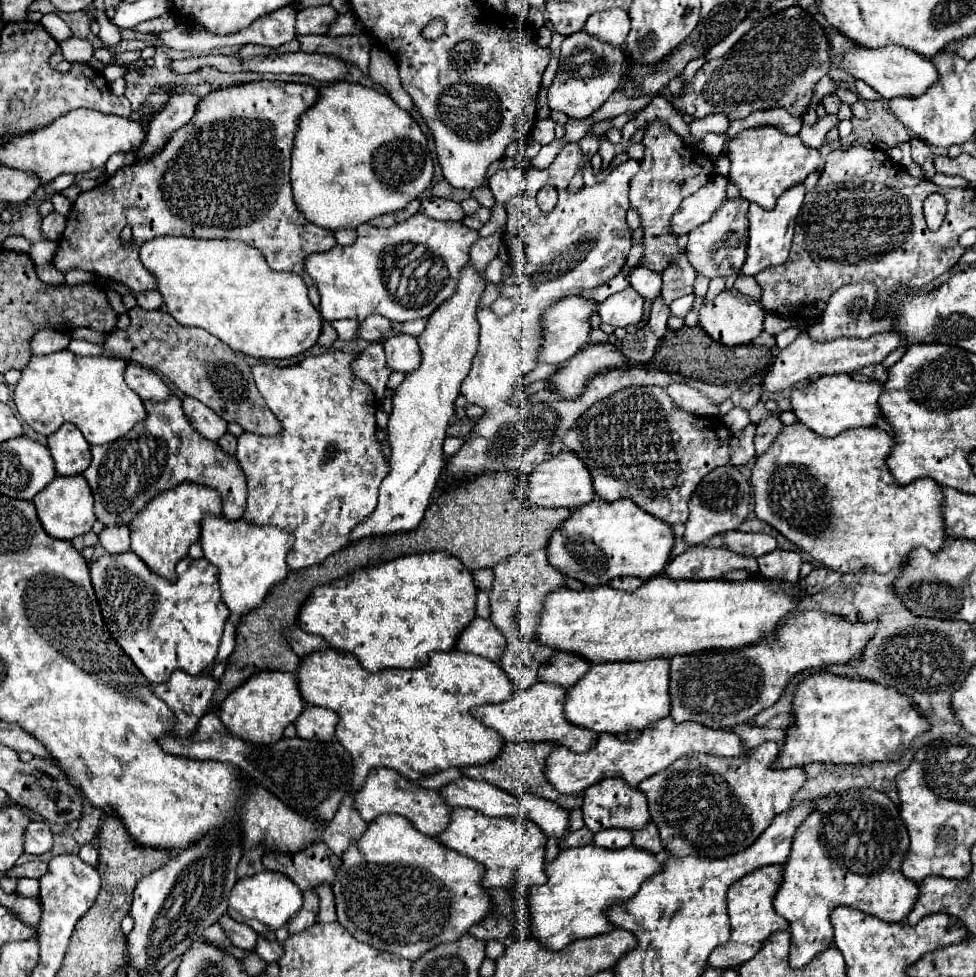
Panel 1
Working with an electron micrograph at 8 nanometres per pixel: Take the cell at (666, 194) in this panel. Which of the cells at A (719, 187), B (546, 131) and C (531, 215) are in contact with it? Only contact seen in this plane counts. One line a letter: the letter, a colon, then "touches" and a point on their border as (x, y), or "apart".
A: touches (681, 202)
B: apart
C: touches (629, 185)

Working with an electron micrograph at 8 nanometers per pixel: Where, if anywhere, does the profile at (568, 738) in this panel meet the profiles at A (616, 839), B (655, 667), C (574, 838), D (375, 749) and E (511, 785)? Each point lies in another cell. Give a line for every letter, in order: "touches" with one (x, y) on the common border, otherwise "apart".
A: apart
B: touches (573, 723)
C: apart
D: touches (487, 725)
E: touches (531, 741)

